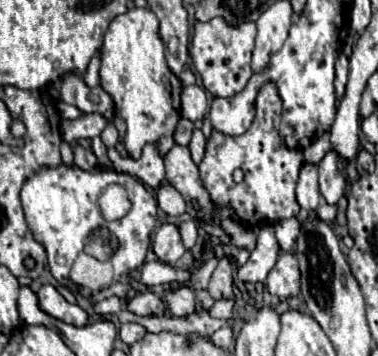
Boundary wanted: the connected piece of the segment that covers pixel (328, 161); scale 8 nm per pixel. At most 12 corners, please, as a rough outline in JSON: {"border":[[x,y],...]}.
{"border":[[328,150],[318,164],[320,194],[336,204],[348,186],[346,160]]}

